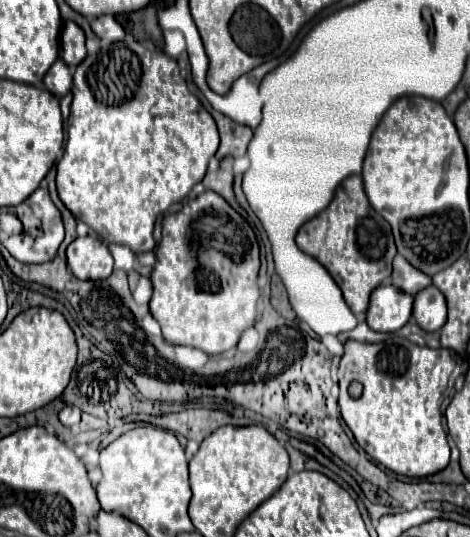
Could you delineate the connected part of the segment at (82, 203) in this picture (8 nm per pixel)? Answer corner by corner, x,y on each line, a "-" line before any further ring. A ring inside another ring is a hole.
127,38
127,40
121,40
121,42
103,42
99,52
89,54
77,66
77,70
73,74
73,104
71,104
71,114
69,114
69,120
67,120
67,134
69,134
69,140
67,140
63,158
57,162
59,198
73,212
73,216
83,220
87,226
91,226
99,234
99,238
103,238
111,244
125,244
133,252
149,252
149,250
155,248
153,226
155,226
157,216
163,214
171,204
181,202
191,192
191,188
197,182
203,180
207,164
209,164
209,160
213,158
213,154
217,152
217,146
219,146
219,134
217,134
215,120
211,118
211,114
203,108
203,104
187,88
187,82
179,74
177,60
163,54
163,52
149,52
145,46
141,46
133,38

